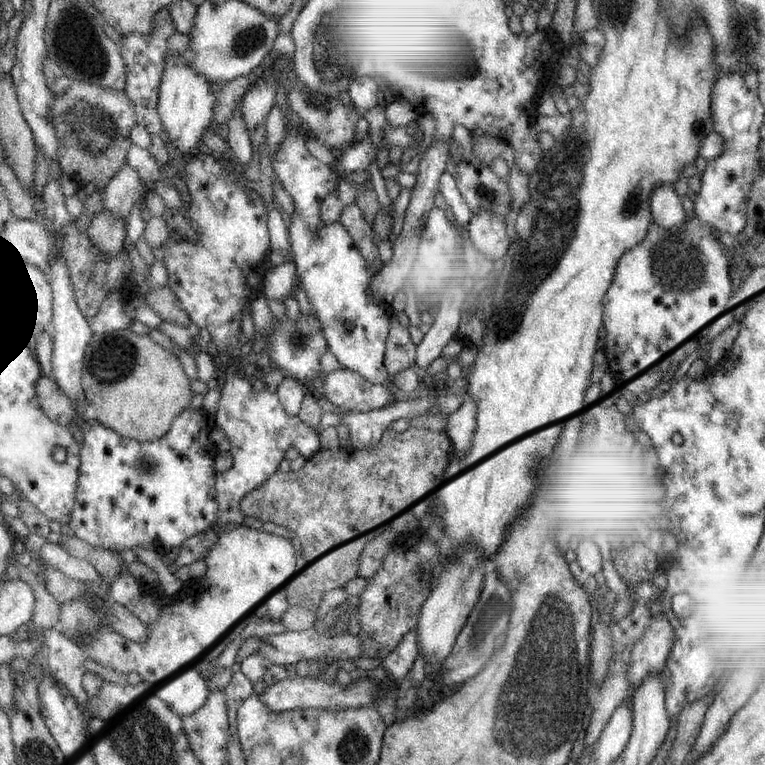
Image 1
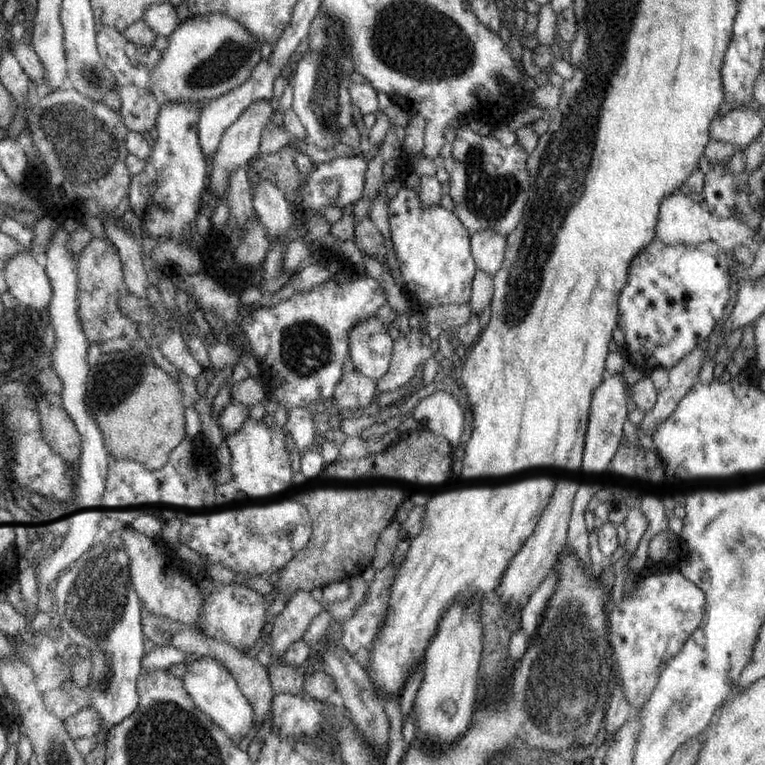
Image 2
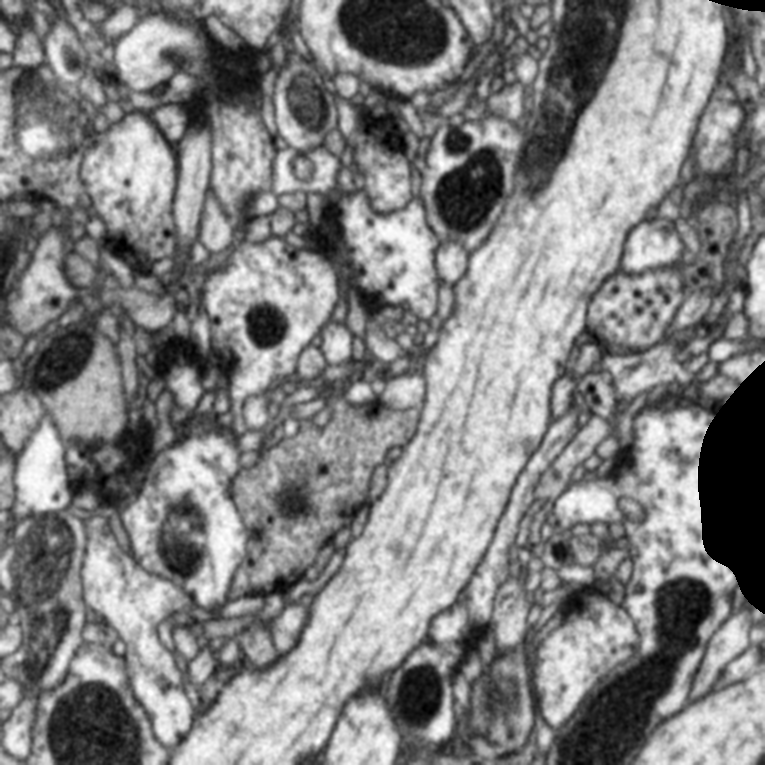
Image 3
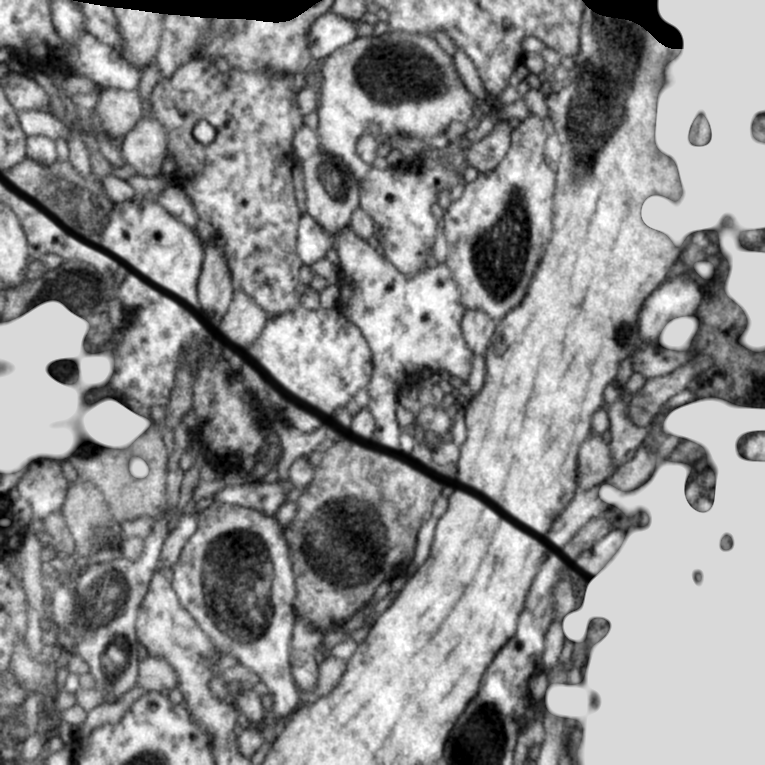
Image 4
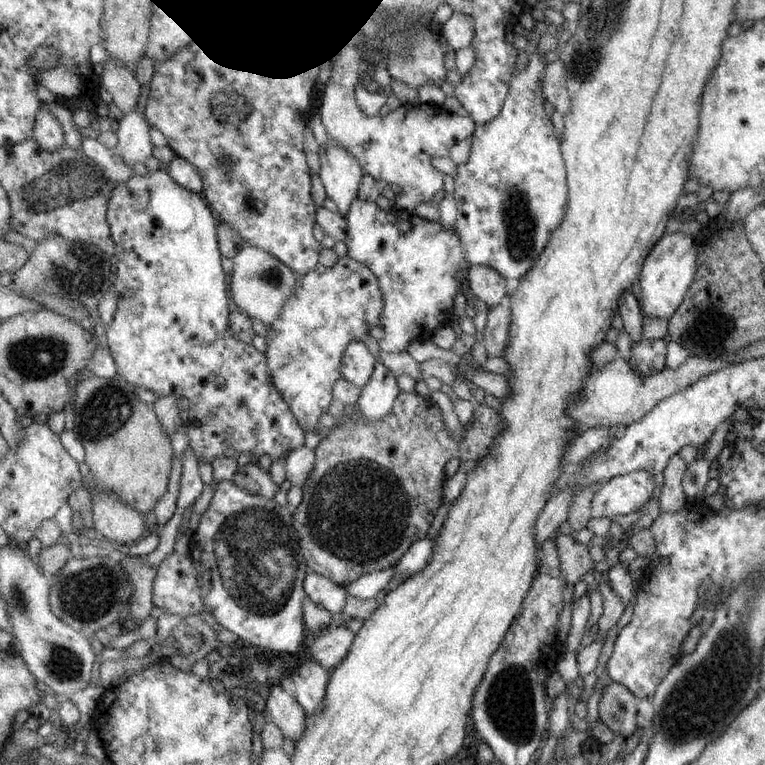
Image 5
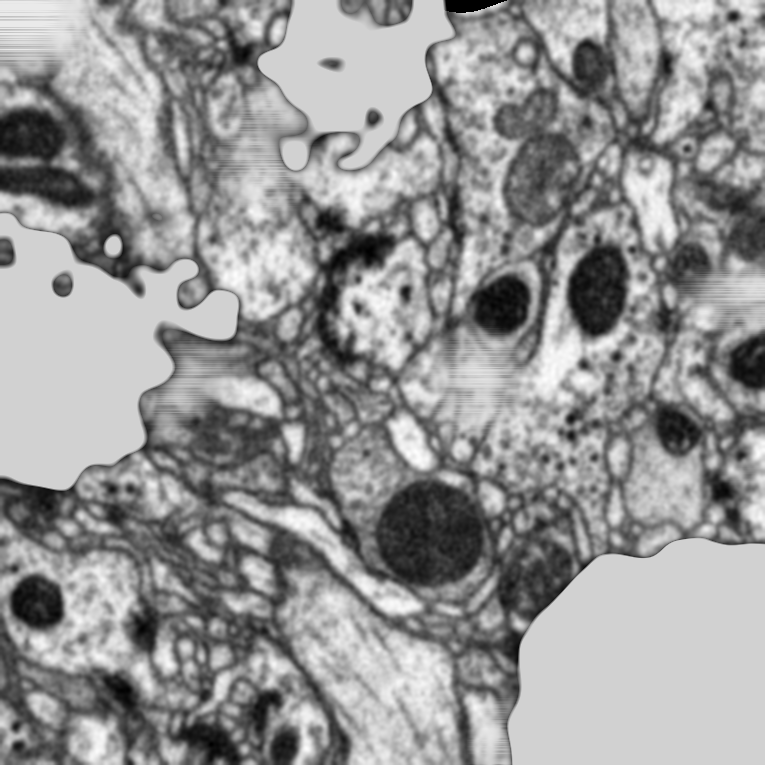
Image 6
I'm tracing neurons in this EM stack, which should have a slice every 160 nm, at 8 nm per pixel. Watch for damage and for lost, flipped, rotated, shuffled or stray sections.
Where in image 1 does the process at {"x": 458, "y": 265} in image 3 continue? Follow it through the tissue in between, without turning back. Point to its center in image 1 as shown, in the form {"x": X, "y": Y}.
{"x": 488, "y": 233}

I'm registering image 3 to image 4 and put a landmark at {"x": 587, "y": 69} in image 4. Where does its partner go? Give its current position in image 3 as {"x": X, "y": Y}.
{"x": 565, "y": 25}

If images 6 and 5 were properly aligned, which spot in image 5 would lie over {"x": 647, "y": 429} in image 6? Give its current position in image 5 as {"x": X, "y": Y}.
{"x": 132, "y": 422}

